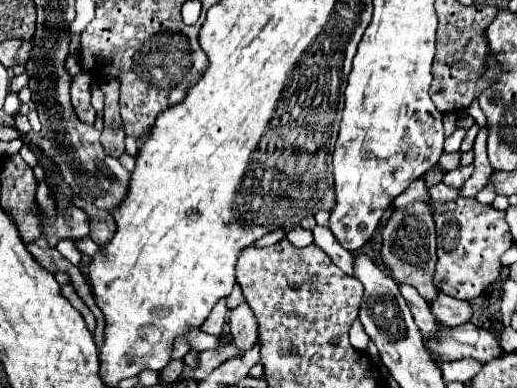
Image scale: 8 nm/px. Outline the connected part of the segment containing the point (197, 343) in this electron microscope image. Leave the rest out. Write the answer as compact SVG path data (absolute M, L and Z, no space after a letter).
M200 327L193 328L193 330L187 332L185 339L192 349L199 351L216 349L218 345L218 339L213 335L203 332Z

